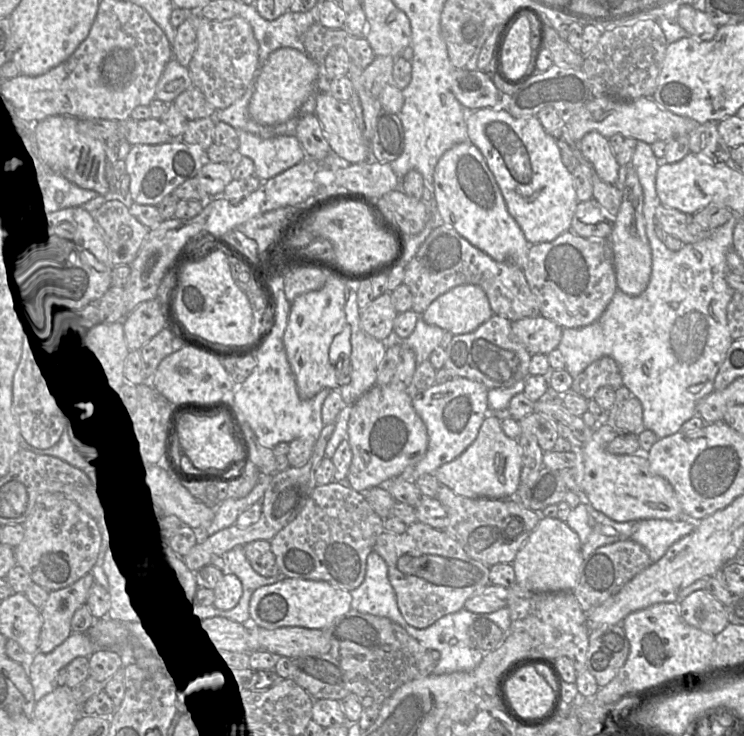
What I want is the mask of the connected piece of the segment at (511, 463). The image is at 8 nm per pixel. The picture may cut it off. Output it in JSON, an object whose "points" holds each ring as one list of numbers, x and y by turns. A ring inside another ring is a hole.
{"points":[[488,414,476,439,454,460,443,464,433,473,440,485,467,498,514,498,520,485,521,449,517,439,509,438,501,428,501,421]]}

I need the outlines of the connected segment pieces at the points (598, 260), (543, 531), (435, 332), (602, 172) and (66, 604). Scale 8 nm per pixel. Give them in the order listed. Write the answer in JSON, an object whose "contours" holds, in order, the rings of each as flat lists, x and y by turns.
{"contours":[[[567,231,551,242,532,244,523,273,537,297,540,315,562,328,579,328,597,321,618,290,614,254,608,240,590,240]],[[541,517,512,562,515,581,536,593,572,592,578,583,584,557,578,534,558,518]],[[418,314,413,332,406,339,403,339,401,347,410,348,414,351,418,366,428,360,432,351,440,346,444,333,445,330,438,326,427,324,422,314]],[[591,131,583,136,578,146,582,155,593,165,597,175,605,183,615,185,620,165,609,140,599,132]],[[90,572,72,585,49,592,49,597,41,608,43,624,38,651,50,653,71,635,72,617,86,604,94,583,94,576]]]}

